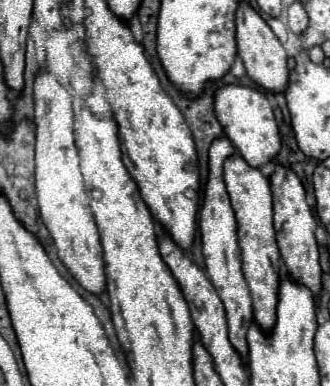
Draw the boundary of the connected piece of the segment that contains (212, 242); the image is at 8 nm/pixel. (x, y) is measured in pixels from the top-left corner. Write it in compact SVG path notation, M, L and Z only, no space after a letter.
M225 136L219 138L219 142L211 144L209 178L205 184L205 196L203 196L203 204L199 211L199 232L204 256L204 271L213 282L213 286L227 310L229 340L235 346L235 350L241 356L245 356L247 354L245 334L247 334L249 326L253 324L253 308L251 308L251 294L249 294L249 288L247 288L247 282L245 282L243 270L241 270L241 250L237 246L237 222L235 222L235 214L233 214L233 208L229 202L229 194L225 190L225 182L223 182L223 162L225 162L225 158L229 158L233 154L235 154L235 148Z

